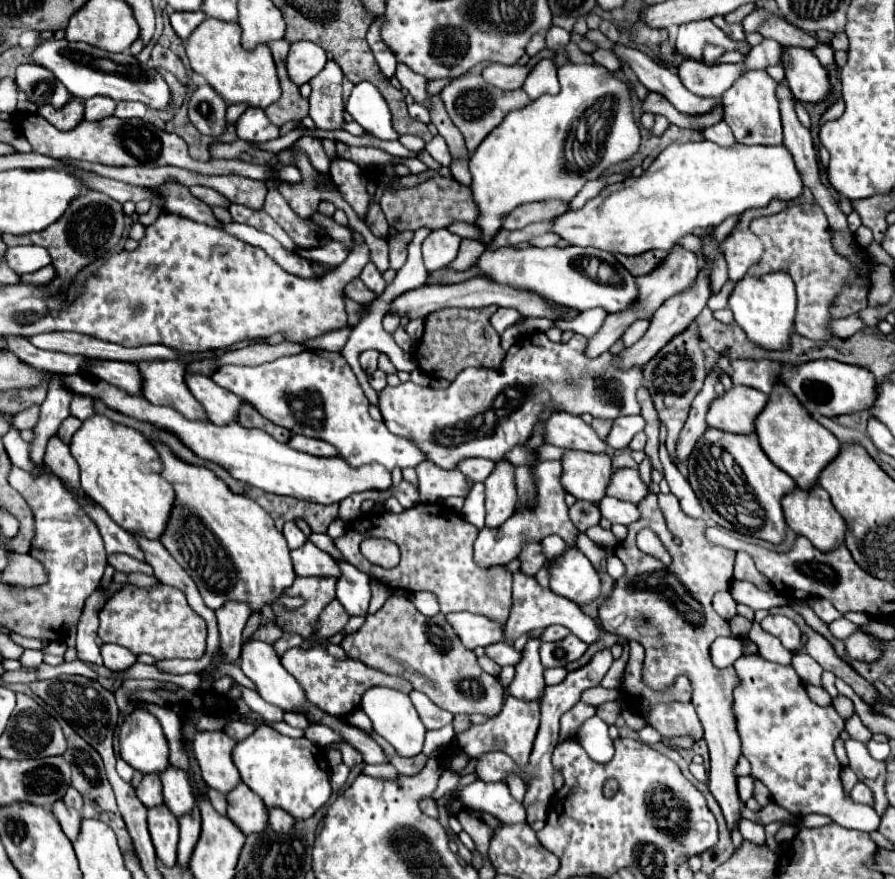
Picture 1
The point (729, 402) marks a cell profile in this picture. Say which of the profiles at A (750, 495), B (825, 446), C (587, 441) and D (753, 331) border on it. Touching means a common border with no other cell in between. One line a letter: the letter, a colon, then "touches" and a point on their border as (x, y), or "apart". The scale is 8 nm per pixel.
A: touches (729, 431)
B: touches (759, 413)
C: apart
D: apart

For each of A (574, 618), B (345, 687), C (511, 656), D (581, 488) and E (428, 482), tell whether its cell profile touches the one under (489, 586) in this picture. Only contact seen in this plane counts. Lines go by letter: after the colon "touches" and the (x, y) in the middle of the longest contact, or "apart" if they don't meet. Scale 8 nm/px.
A: touches (512, 599)
B: apart
C: apart
D: apart
E: touches (430, 502)

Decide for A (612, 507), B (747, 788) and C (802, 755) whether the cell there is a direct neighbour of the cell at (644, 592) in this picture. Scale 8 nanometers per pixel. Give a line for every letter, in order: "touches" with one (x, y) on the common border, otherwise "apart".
A: touches (638, 518)
B: touches (737, 789)
C: touches (733, 709)

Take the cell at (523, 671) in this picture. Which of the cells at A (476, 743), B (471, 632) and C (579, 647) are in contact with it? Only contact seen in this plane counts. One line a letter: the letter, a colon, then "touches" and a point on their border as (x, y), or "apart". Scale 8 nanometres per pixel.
A: touches (521, 699)
B: apart
C: touches (540, 656)

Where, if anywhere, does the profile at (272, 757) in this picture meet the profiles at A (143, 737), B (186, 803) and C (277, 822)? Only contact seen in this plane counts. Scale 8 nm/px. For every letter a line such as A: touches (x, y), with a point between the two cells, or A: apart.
A: apart
B: apart
C: touches (283, 810)

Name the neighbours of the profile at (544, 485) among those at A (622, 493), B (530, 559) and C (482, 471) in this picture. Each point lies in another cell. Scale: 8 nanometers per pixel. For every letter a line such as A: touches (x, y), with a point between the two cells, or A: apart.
A: apart
B: touches (525, 543)
C: apart

